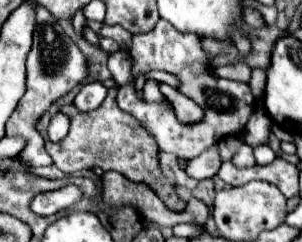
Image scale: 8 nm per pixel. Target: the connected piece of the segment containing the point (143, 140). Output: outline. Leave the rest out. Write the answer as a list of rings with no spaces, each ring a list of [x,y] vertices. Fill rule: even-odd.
[[[111,88],[107,92],[107,98],[103,100],[103,104],[91,112],[79,112],[73,104],[63,106],[61,112],[71,118],[71,128],[69,128],[69,134],[61,142],[45,144],[49,156],[53,158],[55,166],[59,170],[63,170],[65,174],[85,170],[85,168],[95,168],[95,166],[99,166],[103,170],[121,172],[131,182],[147,184],[163,200],[163,204],[169,210],[183,212],[185,200],[181,200],[177,196],[175,186],[163,176],[163,172],[159,168],[157,144],[155,144],[153,136],[149,136],[147,130],[133,116],[129,116],[127,112],[117,108],[115,96],[117,96],[117,88]]]

